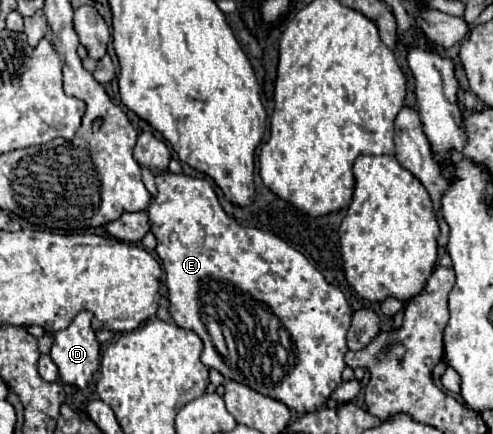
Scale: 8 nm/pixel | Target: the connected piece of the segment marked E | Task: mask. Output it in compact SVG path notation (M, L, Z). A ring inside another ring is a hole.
M154 169L152 175L154 175L154 181L156 181L158 195L156 195L156 199L150 203L148 215L150 215L150 223L152 223L152 233L154 233L156 239L158 239L156 253L158 253L158 257L162 259L164 271L166 271L166 285L168 285L168 299L170 299L170 307L168 307L168 309L170 309L170 315L172 315L172 319L174 319L174 323L176 323L178 327L194 331L194 333L204 341L202 363L204 363L206 367L210 367L210 369L220 371L226 379L244 383L244 385L248 385L250 389L254 389L254 391L258 391L258 393L262 393L262 395L266 395L266 397L272 397L272 399L284 403L288 409L294 409L294 411L298 411L298 413L308 413L308 411L314 411L316 407L324 405L324 403L330 399L330 395L334 393L334 389L342 383L342 377L340 377L340 375L342 375L342 369L346 367L346 363L344 363L344 355L346 355L346 351L348 351L348 347L346 347L346 333L348 333L348 327L350 327L352 309L350 309L350 305L348 305L344 293L342 293L338 287L326 283L324 275L322 275L300 251L296 251L294 247L290 247L290 245L284 243L282 239L274 237L272 233L266 233L266 231L256 229L256 227L246 227L246 225L238 223L234 217L230 217L230 215L222 209L222 205L220 205L216 193L214 193L214 189L212 189L212 185L210 185L204 177L190 177L190 175L186 175L186 173L172 173L170 169ZM208 319L216 319L218 323L228 325L230 331L232 331L232 335L236 337L238 359L242 359L242 361L238 361L236 367L228 365L228 363L224 361L224 357L216 351L216 347L212 345L212 339L210 339L208 329L206 329Z

